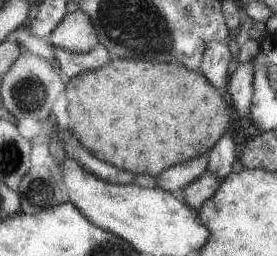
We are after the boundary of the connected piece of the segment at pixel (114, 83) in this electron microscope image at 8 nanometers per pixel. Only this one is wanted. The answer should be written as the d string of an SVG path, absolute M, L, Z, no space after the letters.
M115 58L112 64L96 72L87 72L69 80L69 127L72 134L100 160L106 160L122 170L155 177L167 168L207 153L228 131L232 105L223 91L212 88L202 73L188 70L181 64L162 64L146 60Z

